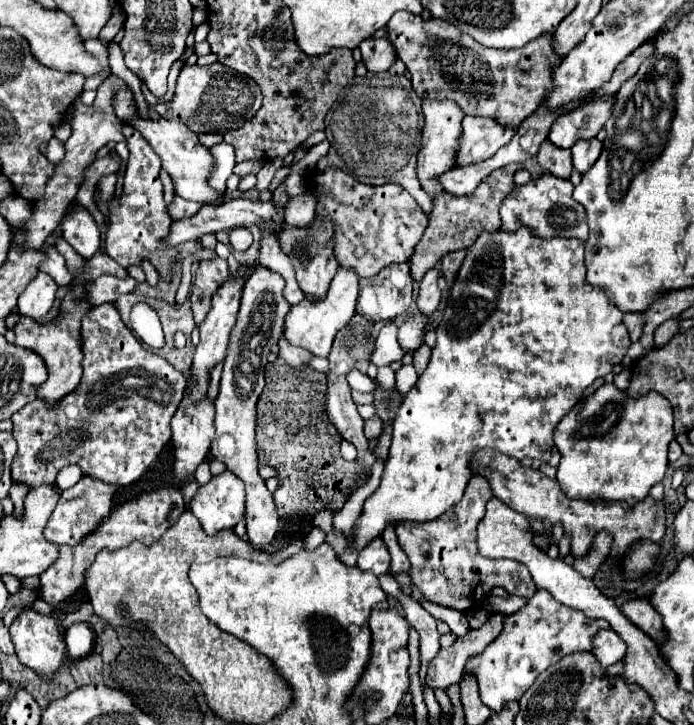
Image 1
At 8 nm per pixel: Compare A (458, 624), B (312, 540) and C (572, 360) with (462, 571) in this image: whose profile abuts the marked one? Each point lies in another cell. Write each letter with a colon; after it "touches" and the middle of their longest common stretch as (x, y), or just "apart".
A: touches (443, 606)
B: apart
C: touches (441, 513)

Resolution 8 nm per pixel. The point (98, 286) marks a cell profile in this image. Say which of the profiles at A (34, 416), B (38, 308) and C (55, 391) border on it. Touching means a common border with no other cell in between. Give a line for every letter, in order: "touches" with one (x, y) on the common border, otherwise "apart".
A: touches (103, 303)
B: apart
C: touches (86, 294)

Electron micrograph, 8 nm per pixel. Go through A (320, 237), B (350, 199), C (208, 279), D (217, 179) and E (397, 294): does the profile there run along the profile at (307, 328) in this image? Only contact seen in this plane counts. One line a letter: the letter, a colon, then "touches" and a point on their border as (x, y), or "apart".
A: touches (328, 288)
B: touches (351, 268)
C: apart
D: apart
E: touches (357, 293)

